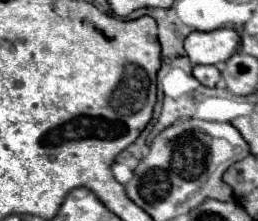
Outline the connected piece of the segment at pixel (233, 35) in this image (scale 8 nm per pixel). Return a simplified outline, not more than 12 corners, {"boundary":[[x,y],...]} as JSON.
{"boundary":[[235,29],[193,31],[185,53],[193,65],[217,65],[239,49]]}

